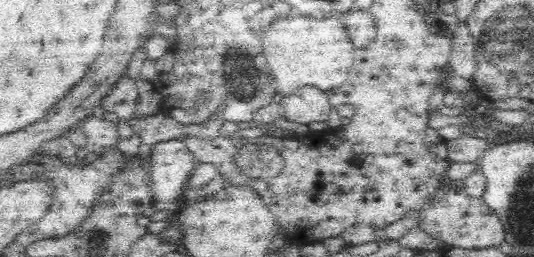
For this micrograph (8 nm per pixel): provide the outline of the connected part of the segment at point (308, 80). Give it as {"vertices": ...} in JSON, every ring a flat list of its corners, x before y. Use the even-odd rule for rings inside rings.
{"vertices":[[296,17,296,19,278,21,272,27,268,27,268,31,264,31,263,49,266,61,268,61,267,65,270,67,270,87,275,94,280,93,283,96,291,95,305,86,316,87,324,93,339,87,345,79,348,79,347,71,354,56,353,45,347,36,347,31,336,19,314,21,314,19]]}

